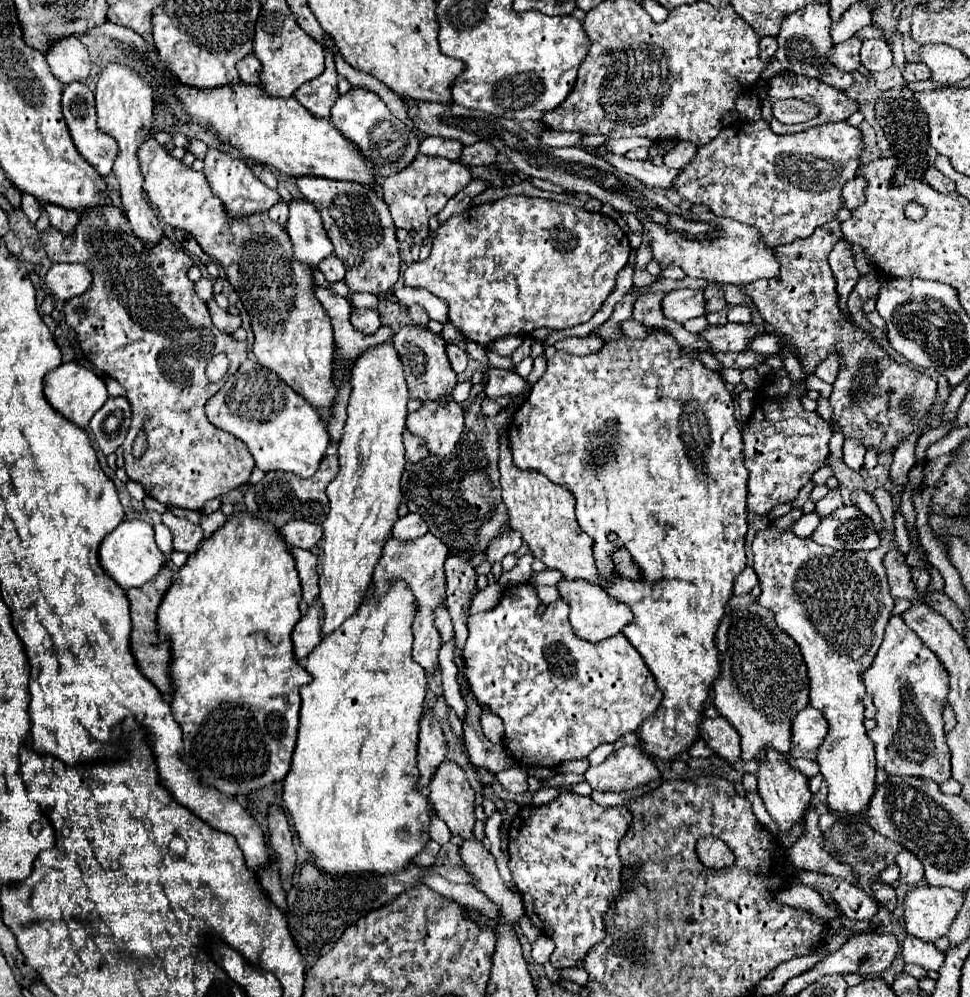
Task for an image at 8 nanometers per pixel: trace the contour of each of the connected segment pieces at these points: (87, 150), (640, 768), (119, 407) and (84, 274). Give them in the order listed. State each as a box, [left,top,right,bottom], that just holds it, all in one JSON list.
[[63,82,117,176],[585,746,661,792],[89,398,131,456],[45,264,93,300]]

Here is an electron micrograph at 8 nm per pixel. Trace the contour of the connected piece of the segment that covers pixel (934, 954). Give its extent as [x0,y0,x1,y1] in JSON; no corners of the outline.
[903,934,943,972]

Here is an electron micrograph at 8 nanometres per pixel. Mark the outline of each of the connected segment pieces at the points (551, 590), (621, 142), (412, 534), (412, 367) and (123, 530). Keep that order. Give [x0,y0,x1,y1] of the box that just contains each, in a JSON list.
[[537,586,559,614],[607,136,655,154],[393,514,427,540],[393,326,457,402],[99,520,187,590]]

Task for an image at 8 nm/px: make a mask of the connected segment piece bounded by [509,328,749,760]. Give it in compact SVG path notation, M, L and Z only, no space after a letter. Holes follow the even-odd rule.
M647 328L649 334L645 338L619 338L619 340L605 340L603 348L589 356L571 356L567 352L557 350L553 358L547 360L545 374L535 382L533 390L529 392L527 400L519 406L515 416L511 418L509 426L509 446L513 452L513 462L519 470L525 472L541 472L551 482L565 486L571 490L577 498L577 522L583 532L587 532L595 540L595 558L601 574L607 578L611 576L611 554L617 548L627 548L633 560L639 564L643 572L643 582L621 582L615 580L607 586L609 594L615 594L615 598L621 598L621 602L627 602L635 614L635 622L631 626L623 628L623 634L627 640L635 646L635 650L643 656L647 668L657 680L659 690L663 692L663 700L655 714L647 718L641 728L641 748L651 754L653 758L667 758L673 760L677 754L687 750L699 736L699 720L703 718L703 702L709 696L711 682L719 676L719 652L715 648L715 632L717 626L725 614L725 606L729 600L729 594L733 590L735 576L741 574L745 564L745 532L747 532L747 478L749 472L743 464L743 440L741 430L735 422L735 406L733 398L725 388L723 378L707 370L703 362L695 354L687 354L681 344L673 338L671 332L661 328ZM593 438L603 438L603 442L593 442Z

